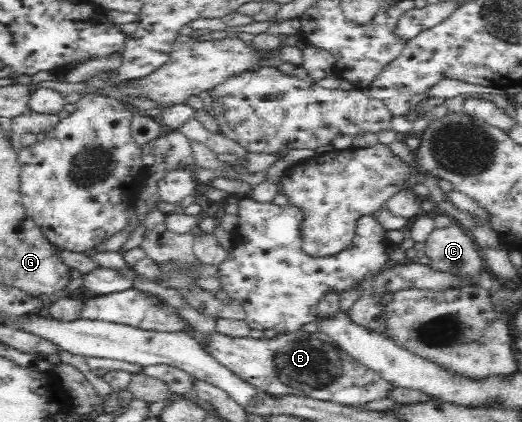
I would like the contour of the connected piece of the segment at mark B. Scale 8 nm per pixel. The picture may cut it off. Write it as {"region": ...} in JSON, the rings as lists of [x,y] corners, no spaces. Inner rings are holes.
{"region":[[[301,329],[269,339],[247,336],[235,338],[214,331],[201,344],[201,348],[243,382],[275,399],[293,395],[336,402],[343,406],[363,406],[371,400],[385,398],[387,390],[394,387],[375,371],[351,358],[321,331],[307,333]]]}

